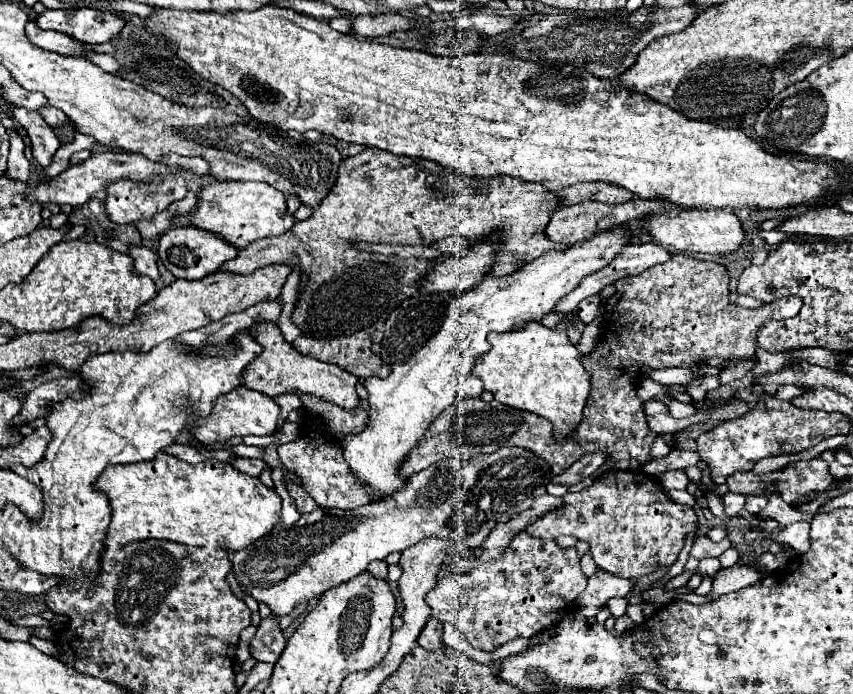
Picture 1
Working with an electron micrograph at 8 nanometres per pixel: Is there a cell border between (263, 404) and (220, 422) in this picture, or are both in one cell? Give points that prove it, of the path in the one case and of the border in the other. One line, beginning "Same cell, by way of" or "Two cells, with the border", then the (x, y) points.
Same cell, by way of (233, 421)

